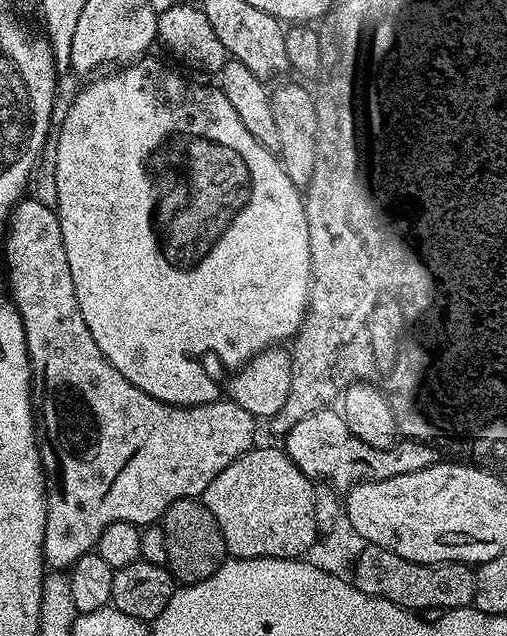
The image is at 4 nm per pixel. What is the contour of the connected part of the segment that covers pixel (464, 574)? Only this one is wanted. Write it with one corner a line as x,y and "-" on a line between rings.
366,545
364,549
357,555
357,558
352,561
352,578
351,582
354,587
357,587
363,593
367,593
371,597
379,597
380,599
386,599
387,601
391,601
395,605
399,605
400,607
406,607
408,611
412,611
414,613
429,613
425,611
429,611
432,607
441,607
437,609
444,609
445,611
450,611
451,609
455,609
456,607
472,607
473,606
473,598
475,597
475,579
476,573
475,570
470,564
467,563
416,563
415,561
407,561
403,557
399,557
395,553
391,553
387,549
383,549
382,547
375,547
372,545

